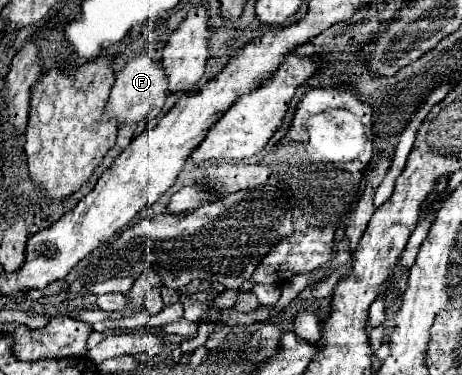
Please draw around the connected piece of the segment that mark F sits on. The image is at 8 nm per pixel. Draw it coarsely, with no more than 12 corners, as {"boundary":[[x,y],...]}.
{"boundary":[[148,54],[118,74],[104,118],[156,118],[166,74]]}

